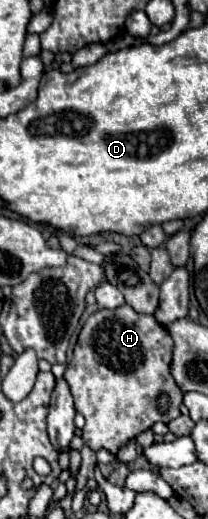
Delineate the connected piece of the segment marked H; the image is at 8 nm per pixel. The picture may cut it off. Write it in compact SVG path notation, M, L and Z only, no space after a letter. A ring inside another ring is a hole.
M121 305L117 309L101 309L93 313L87 323L83 325L73 359L67 365L65 371L65 381L69 383L69 389L75 399L75 409L85 417L85 427L83 427L83 441L93 449L109 449L111 453L117 453L127 439L137 437L141 431L149 429L153 423L163 421L169 423L171 419L179 417L179 405L183 401L183 391L175 383L171 375L171 359L173 359L173 339L167 335L167 329L157 323L155 317L151 315L139 315L135 313L129 305ZM167 395L167 411L159 411L159 397Z

